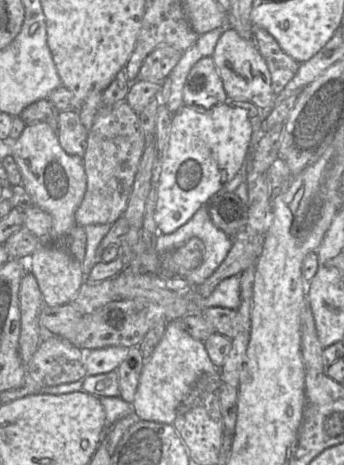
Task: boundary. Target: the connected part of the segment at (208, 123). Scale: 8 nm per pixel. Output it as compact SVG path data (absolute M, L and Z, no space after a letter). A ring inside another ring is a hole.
M227 103L211 109L182 106L174 113L169 147L162 162L157 185L157 203L154 214L159 233L170 234L188 222L196 211L216 195L240 170L253 133L252 120L243 108Z

